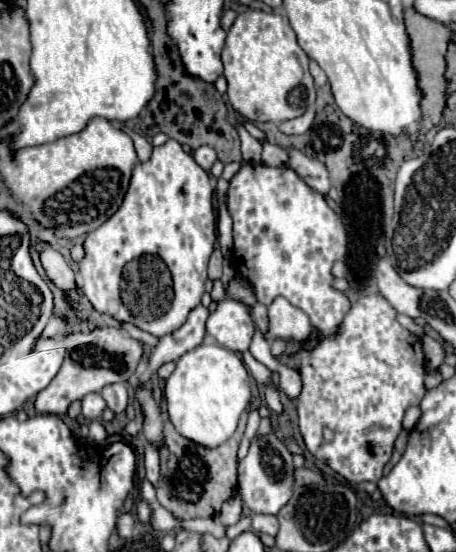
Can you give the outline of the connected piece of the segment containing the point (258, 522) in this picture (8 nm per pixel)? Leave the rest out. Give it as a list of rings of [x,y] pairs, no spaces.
[[[254,515],[252,519],[252,529],[260,531],[260,533],[268,533],[268,535],[276,535],[276,527],[278,527],[278,519],[276,515]]]

